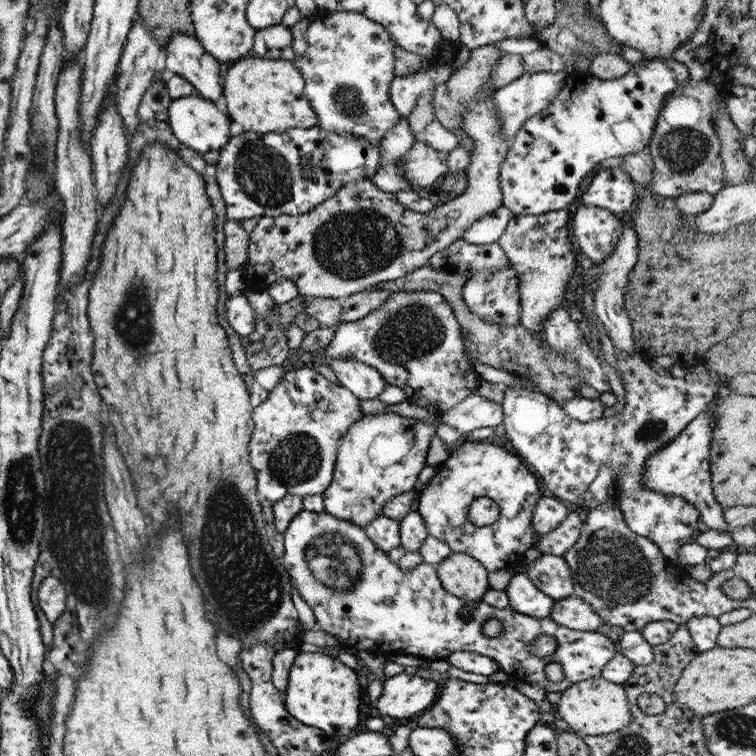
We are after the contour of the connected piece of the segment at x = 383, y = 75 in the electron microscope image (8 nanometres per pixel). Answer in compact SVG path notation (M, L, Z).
M321 11L309 15L305 34L307 47L302 54L291 51L291 31L282 24L255 29L250 56L261 59L286 60L297 67L304 80L304 92L307 102L317 117L317 126L328 133L345 134L357 139L365 139L371 145L377 145L383 135L399 121L399 113L389 100L389 81L393 79L393 49L395 42L389 32L373 20L357 12Z

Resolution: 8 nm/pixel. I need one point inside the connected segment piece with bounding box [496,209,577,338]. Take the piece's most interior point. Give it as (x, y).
(538, 247)

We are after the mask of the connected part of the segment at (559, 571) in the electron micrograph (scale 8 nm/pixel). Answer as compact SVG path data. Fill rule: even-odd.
M541 554L525 573L535 587L553 600L573 595L571 571L562 556Z

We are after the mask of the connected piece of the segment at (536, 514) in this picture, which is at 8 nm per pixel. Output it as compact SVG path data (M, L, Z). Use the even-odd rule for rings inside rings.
M539 497L531 514L531 529L535 531L535 540L554 529L568 512L567 507L559 503L557 498Z

